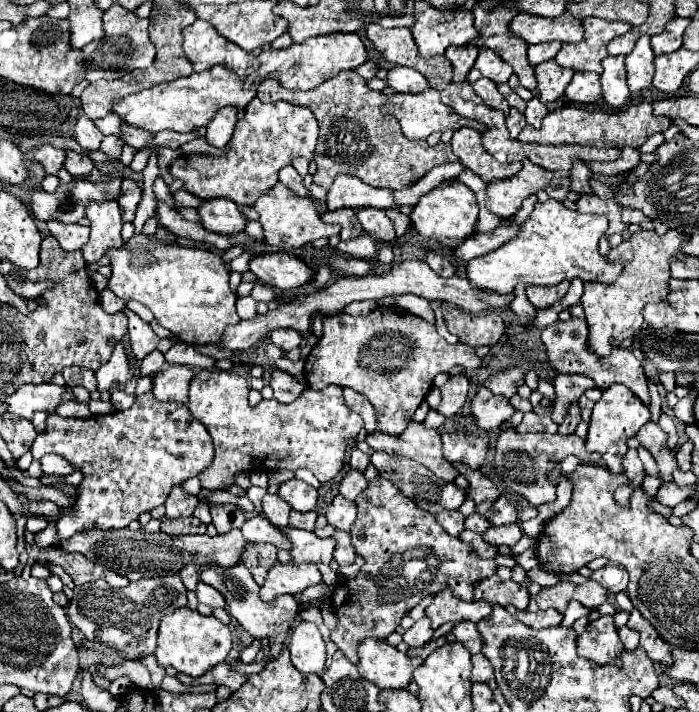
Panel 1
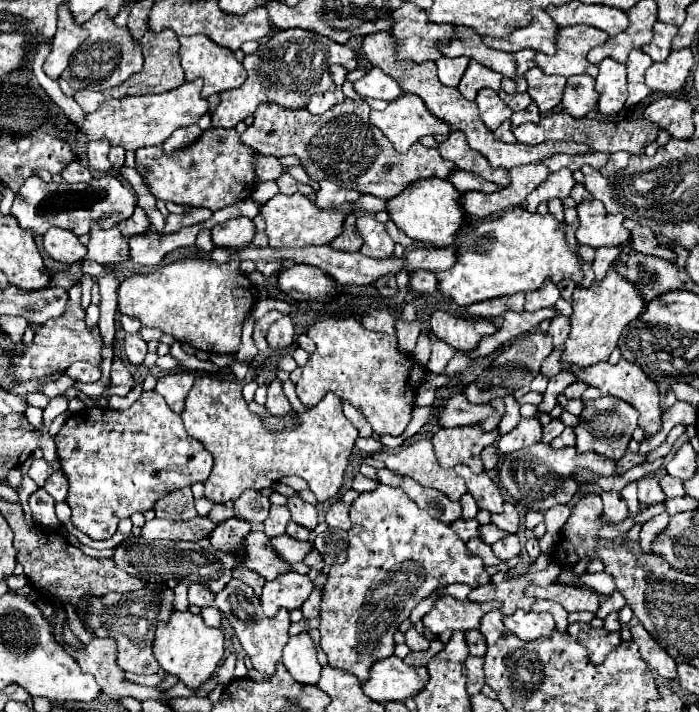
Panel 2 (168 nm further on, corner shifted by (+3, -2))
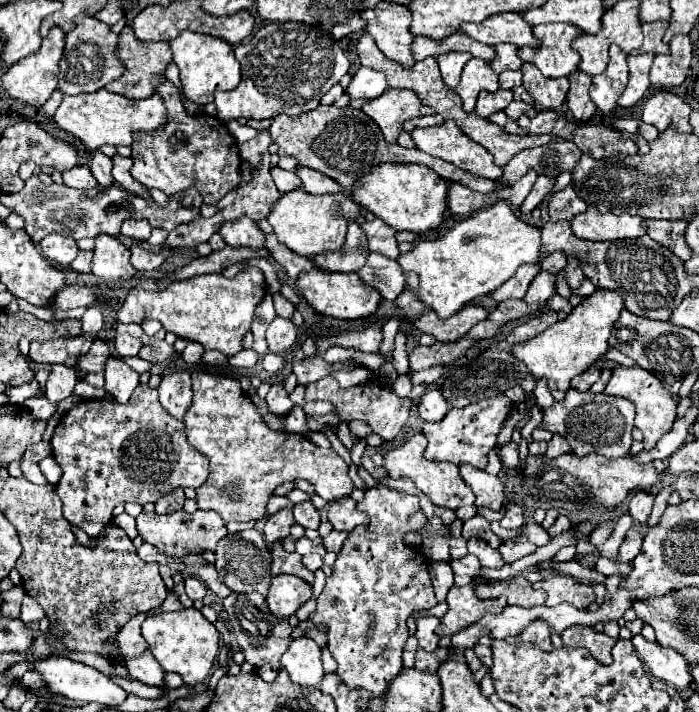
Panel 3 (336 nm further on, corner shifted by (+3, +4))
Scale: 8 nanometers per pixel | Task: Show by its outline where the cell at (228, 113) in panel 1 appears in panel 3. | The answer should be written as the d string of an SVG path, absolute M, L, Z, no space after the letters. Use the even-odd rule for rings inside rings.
M269 23L243 45L235 47L235 57L241 63L241 83L233 91L217 91L215 105L217 117L221 121L229 119L273 119L279 113L297 117L301 113L313 111L321 97L339 83L339 79L349 71L349 59L321 29L303 23Z

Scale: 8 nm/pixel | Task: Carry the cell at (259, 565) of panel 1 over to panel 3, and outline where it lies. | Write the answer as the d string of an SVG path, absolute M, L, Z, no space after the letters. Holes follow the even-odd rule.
M251 529L251 541L243 541L239 537L227 535L223 541L219 541L215 551L215 569L223 583L235 591L235 593L251 593L257 591L265 595L269 591L271 583L271 553L269 545L263 539L263 535L255 529Z

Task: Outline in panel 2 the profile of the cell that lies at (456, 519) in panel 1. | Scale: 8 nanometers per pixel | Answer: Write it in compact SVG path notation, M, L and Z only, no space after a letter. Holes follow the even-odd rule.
M455 519L453 523L449 523L449 527L451 527L451 531L457 533L463 541L467 541L467 539L471 539L471 537L479 537L479 533L477 533L477 527L479 527L477 519Z

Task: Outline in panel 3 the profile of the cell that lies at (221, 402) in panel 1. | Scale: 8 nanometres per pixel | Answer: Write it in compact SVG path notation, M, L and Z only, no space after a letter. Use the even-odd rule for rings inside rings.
M193 373L193 407L185 415L185 435L189 445L193 445L199 453L209 457L209 477L197 489L197 509L201 511L215 511L221 515L225 523L229 521L259 521L267 517L267 501L273 495L275 487L285 481L305 479L309 481L317 495L325 501L335 501L341 497L351 495L353 481L347 475L345 461L333 449L321 449L313 445L305 435L299 433L285 433L285 431L271 431L261 415L257 413L255 405L241 389L239 381L233 377L209 375L209 373Z

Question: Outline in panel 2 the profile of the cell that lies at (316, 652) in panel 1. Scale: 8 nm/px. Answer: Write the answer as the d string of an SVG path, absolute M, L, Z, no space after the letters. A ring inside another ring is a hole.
M299 633L289 639L283 649L283 663L295 681L317 685L321 665L317 661L317 649L309 633Z

